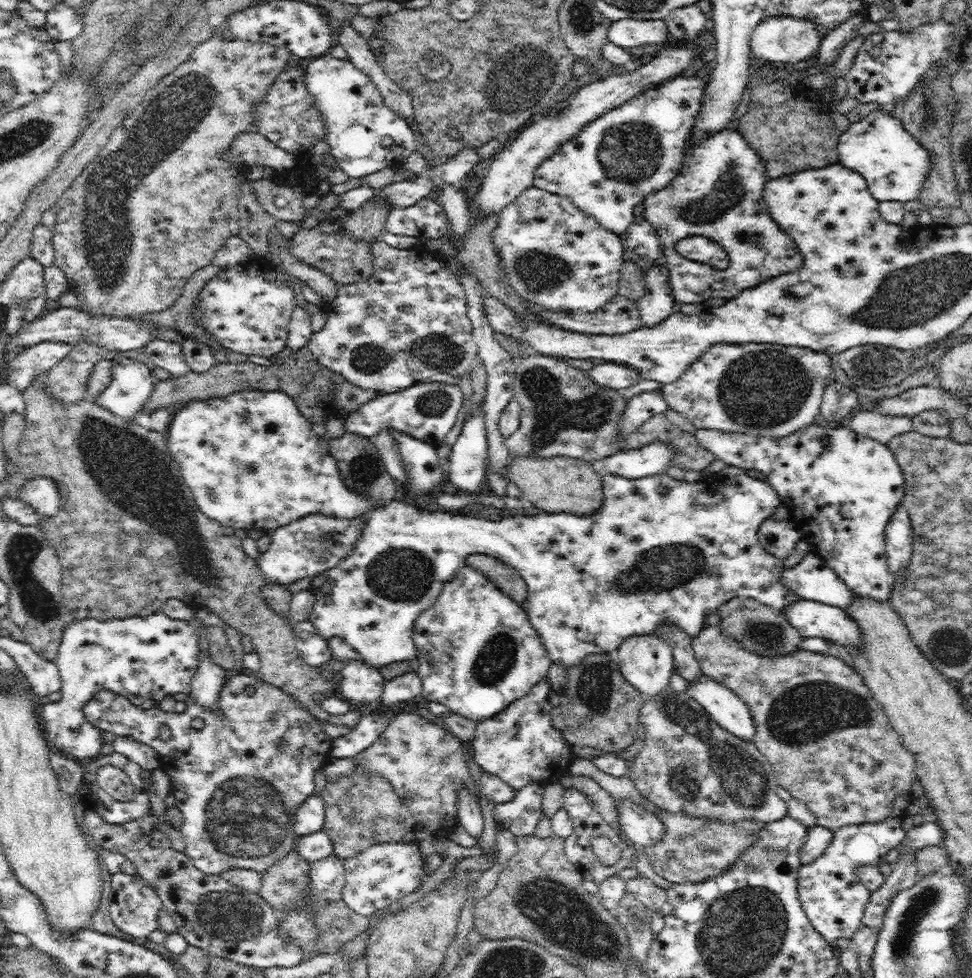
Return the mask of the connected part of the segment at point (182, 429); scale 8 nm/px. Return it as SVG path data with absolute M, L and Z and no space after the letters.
M242 388L238 392L232 392L224 397L212 397L204 400L191 400L177 413L173 414L169 429L166 432L167 445L172 453L172 458L178 463L182 476L185 478L187 485L193 492L195 502L199 510L212 520L222 523L224 526L230 526L233 529L243 528L250 531L252 528L260 530L264 533L270 533L284 524L290 524L311 515L323 515L338 517L340 519L350 519L362 517L372 509L376 508L375 502L371 496L359 494L347 487L342 480L338 461L329 452L329 441L316 438L316 433L312 429L312 423L299 411L297 404L293 398L290 398L285 392L280 390L256 390L254 388Z

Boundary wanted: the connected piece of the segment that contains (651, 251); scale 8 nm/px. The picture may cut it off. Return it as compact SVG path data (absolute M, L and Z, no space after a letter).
M644 217L634 219L627 228L624 245L635 254L641 255L648 263L652 263L652 266L660 266L665 259L656 229Z

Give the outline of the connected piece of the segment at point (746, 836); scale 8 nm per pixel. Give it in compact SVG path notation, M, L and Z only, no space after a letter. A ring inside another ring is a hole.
M663 810L658 819L664 823L664 836L653 846L644 847L644 853L652 864L656 874L672 883L700 882L713 876L721 875L728 866L736 864L736 860L755 843L757 832L764 822L756 820L703 820L700 816L688 816L683 812Z

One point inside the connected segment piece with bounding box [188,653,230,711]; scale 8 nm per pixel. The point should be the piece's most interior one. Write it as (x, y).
(208, 680)

